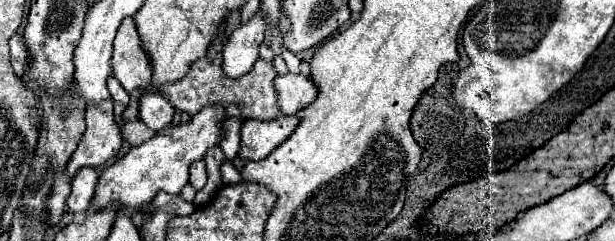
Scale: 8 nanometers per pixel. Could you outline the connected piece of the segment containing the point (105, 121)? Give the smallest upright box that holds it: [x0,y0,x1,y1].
[68,99,122,177]

